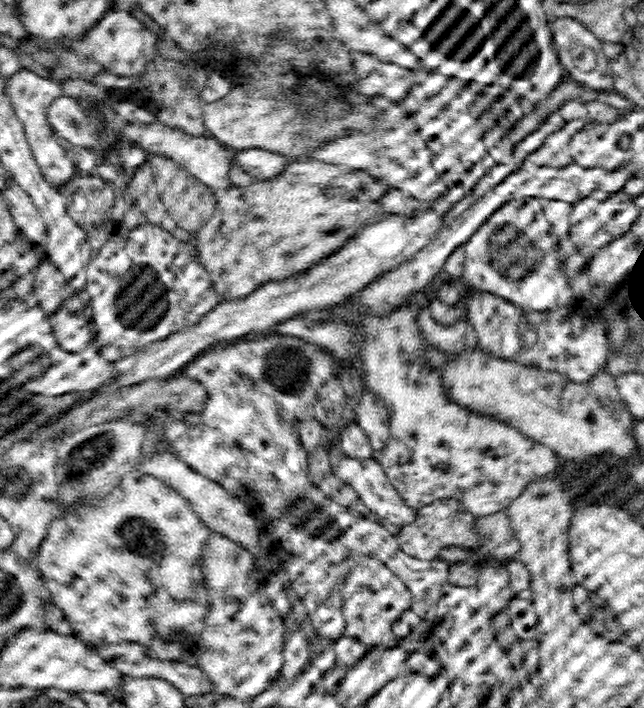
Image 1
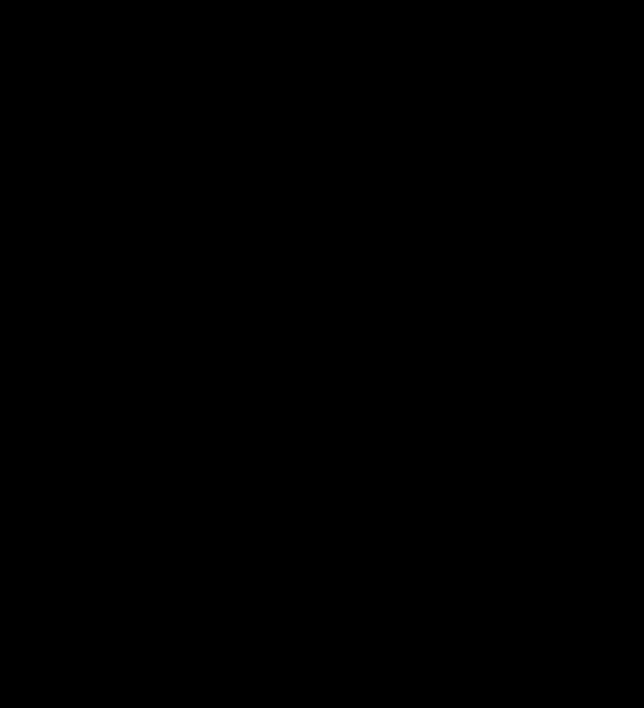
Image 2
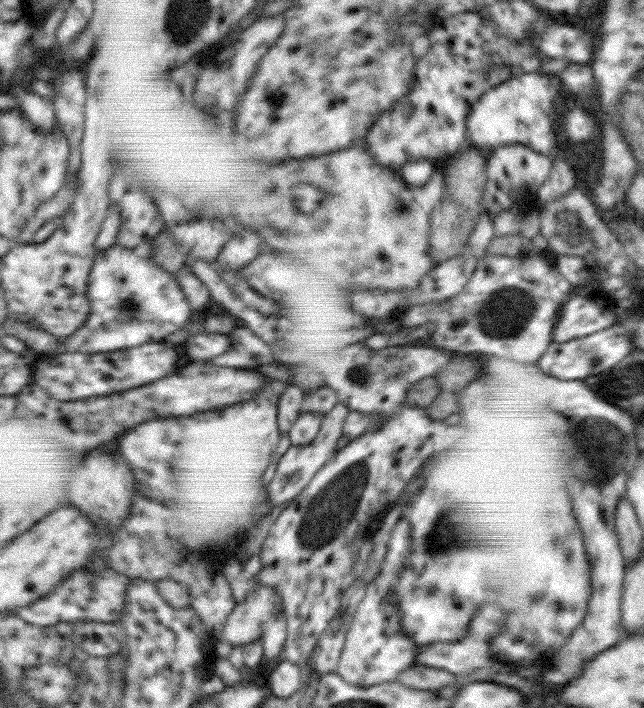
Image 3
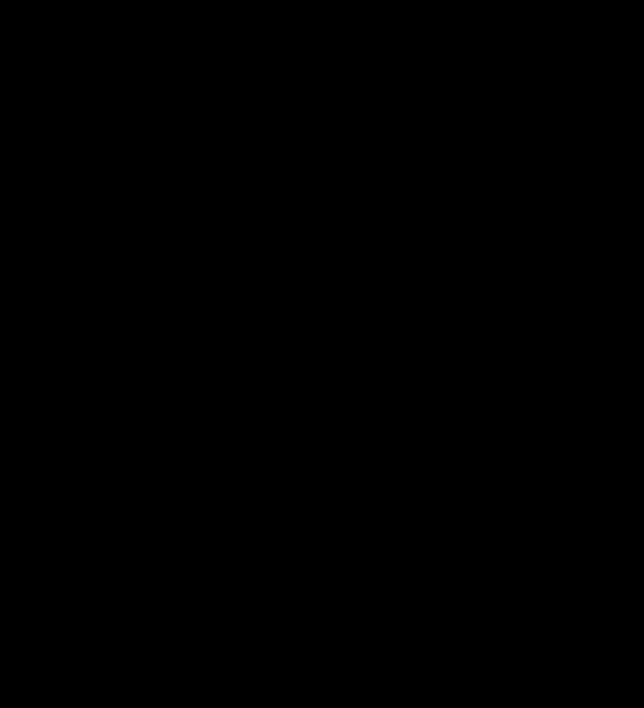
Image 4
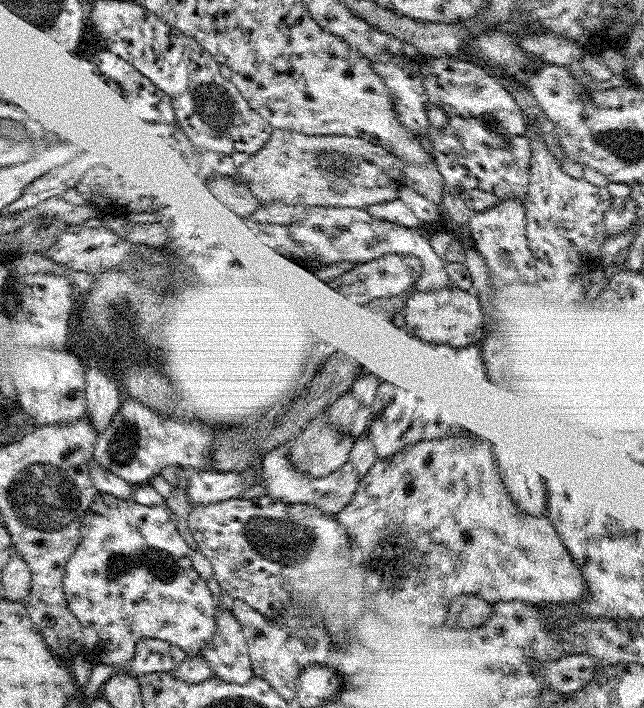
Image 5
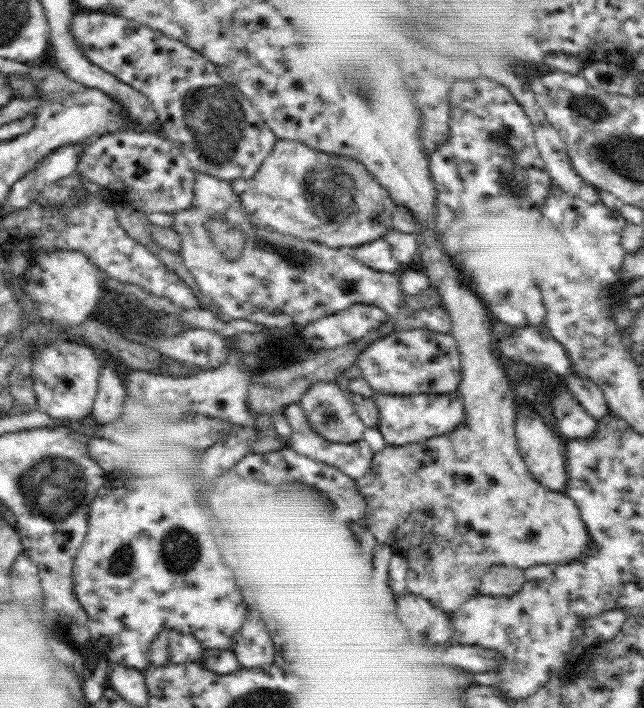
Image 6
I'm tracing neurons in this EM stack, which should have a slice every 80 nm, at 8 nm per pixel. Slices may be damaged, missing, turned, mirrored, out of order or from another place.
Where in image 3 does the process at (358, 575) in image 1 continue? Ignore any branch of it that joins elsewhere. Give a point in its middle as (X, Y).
(261, 612)

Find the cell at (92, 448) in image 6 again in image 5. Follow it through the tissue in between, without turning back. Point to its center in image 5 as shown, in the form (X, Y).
(105, 482)

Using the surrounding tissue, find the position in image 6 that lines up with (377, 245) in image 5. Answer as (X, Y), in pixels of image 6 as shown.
(342, 295)

